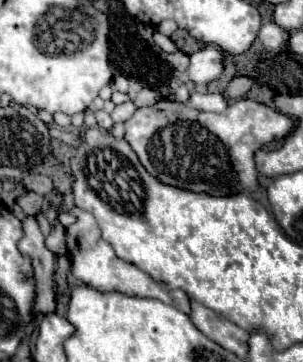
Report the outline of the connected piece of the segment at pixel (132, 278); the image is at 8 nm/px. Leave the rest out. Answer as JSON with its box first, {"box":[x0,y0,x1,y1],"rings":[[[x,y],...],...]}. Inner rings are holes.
{"box":[66,207,190,315],"rings":[[[74,207],[70,211],[74,217],[78,217],[78,221],[70,227],[66,227],[66,245],[68,245],[68,251],[72,255],[72,275],[88,285],[88,287],[94,287],[98,291],[116,291],[116,293],[122,293],[122,295],[130,295],[130,297],[144,297],[144,299],[160,299],[168,305],[174,305],[178,307],[182,313],[190,315],[190,297],[182,291],[182,289],[174,289],[174,291],[164,291],[162,285],[158,285],[156,281],[150,279],[150,275],[146,275],[144,271],[140,271],[138,267],[126,263],[126,261],[120,261],[118,255],[114,253],[112,245],[108,241],[102,239],[100,235],[100,227],[96,223],[96,219]]]}

